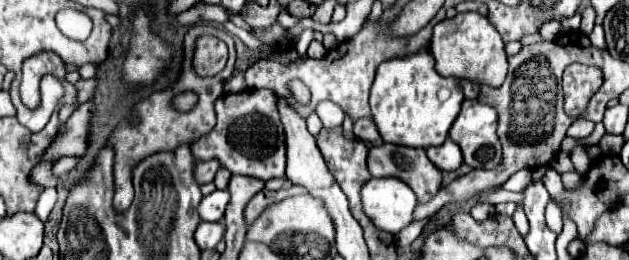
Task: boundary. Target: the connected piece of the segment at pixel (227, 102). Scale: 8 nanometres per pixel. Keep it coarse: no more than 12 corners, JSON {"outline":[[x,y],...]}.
{"outline":[[270,90],[222,94],[196,160],[280,178],[286,138]]}

